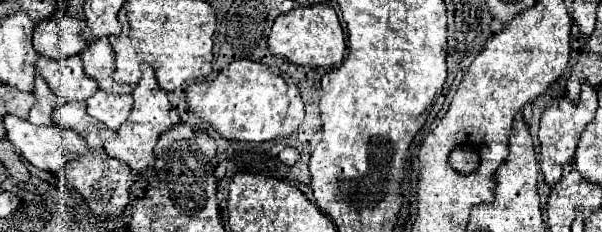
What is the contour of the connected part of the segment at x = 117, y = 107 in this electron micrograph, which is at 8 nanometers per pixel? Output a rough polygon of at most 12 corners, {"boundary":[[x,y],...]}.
{"boundary":[[97,90],[85,104],[93,118],[117,130],[133,108],[131,94]]}

